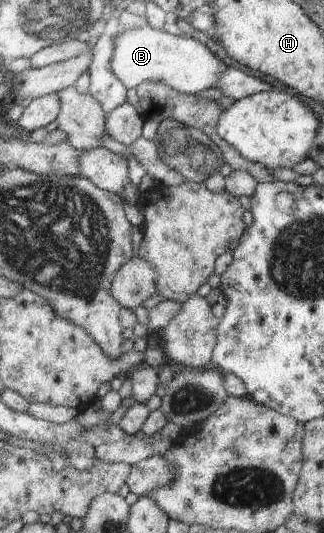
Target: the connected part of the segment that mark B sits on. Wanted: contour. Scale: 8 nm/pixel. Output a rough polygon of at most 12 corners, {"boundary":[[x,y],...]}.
{"boundary":[[148,26],[120,34],[126,90],[164,81],[193,95],[225,66],[211,46]]}

